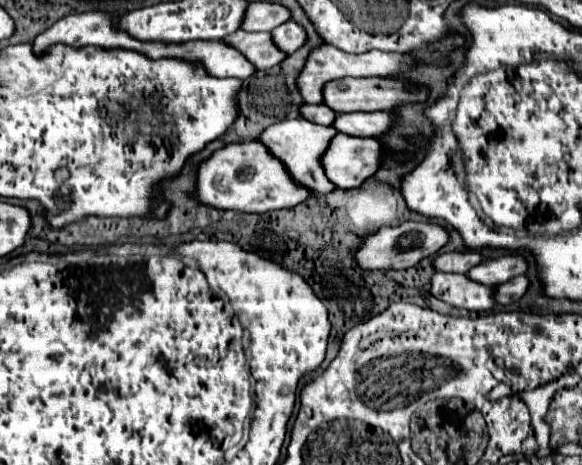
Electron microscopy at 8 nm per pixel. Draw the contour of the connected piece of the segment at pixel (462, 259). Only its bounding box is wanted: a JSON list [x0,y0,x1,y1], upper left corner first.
[431,252,481,274]

